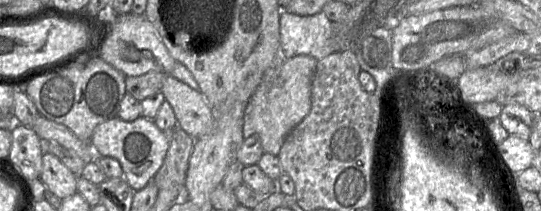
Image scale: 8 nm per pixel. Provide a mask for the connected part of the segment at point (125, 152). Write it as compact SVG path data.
M143 116L131 122L114 117L95 127L90 144L97 156L116 159L122 167L127 184L134 191L139 191L153 179L161 167L169 148L169 134L161 131L153 120Z

